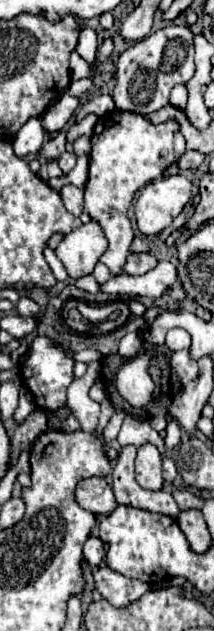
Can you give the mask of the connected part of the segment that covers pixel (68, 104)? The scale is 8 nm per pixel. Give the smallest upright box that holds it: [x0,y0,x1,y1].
[42,92,80,132]

